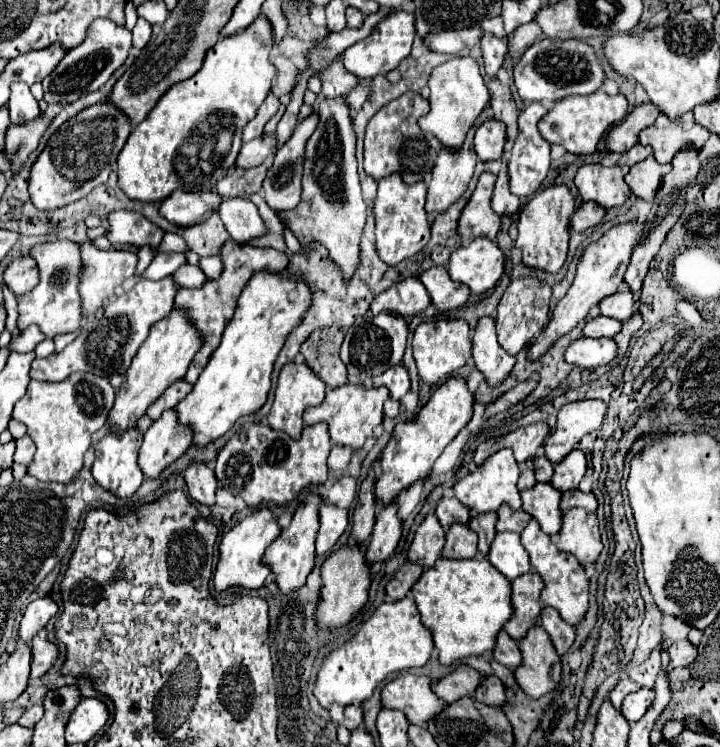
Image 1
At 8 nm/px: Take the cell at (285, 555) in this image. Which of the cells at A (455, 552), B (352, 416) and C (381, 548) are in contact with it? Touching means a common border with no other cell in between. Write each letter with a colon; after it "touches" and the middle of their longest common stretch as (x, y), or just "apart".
A: apart
B: apart
C: apart

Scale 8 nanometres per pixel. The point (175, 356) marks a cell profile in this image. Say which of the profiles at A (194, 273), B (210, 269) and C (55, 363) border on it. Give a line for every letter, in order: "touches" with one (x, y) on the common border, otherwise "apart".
A: apart
B: apart
C: touches (147, 336)

